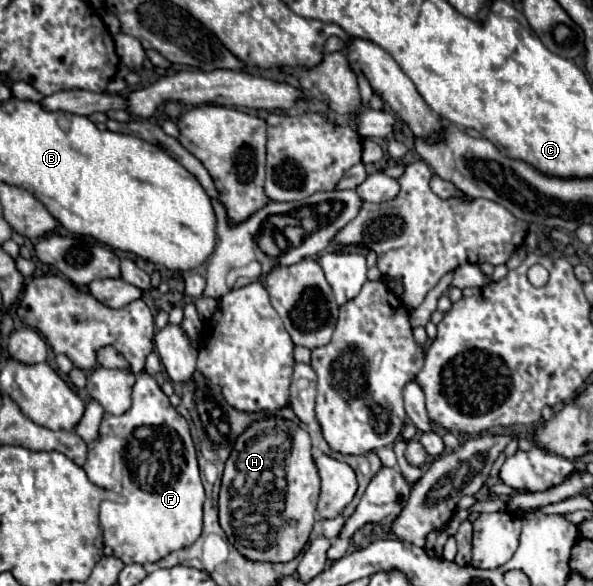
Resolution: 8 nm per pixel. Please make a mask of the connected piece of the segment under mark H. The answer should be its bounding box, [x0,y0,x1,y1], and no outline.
[218,417,320,563]

